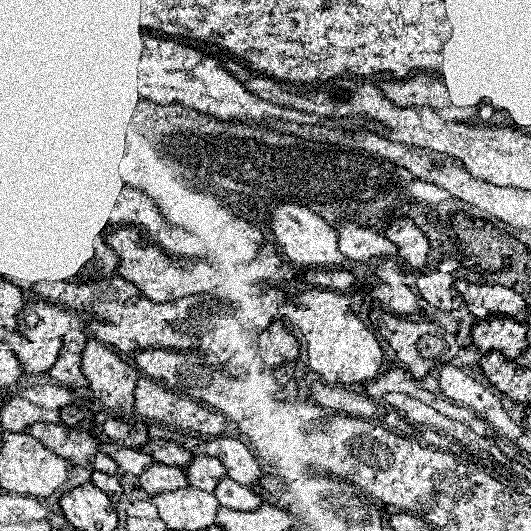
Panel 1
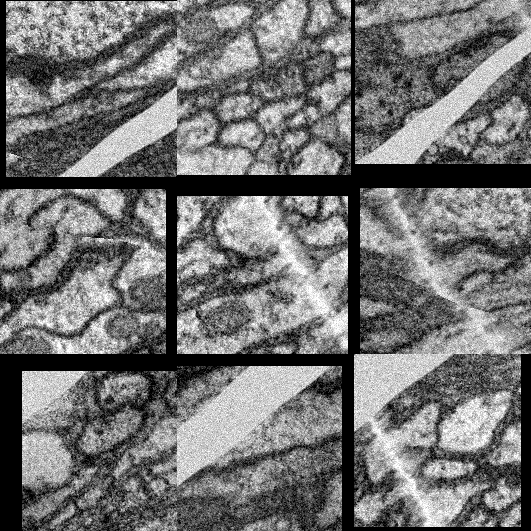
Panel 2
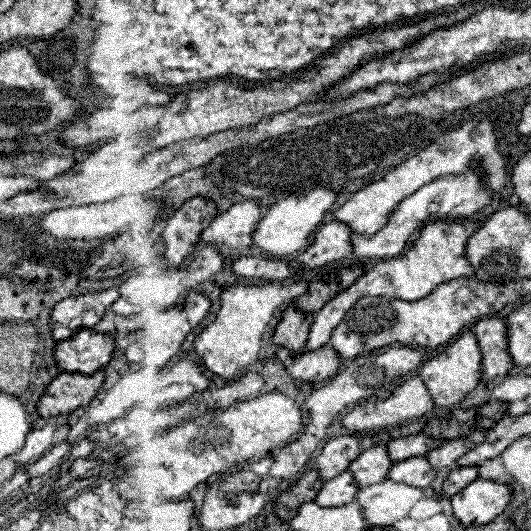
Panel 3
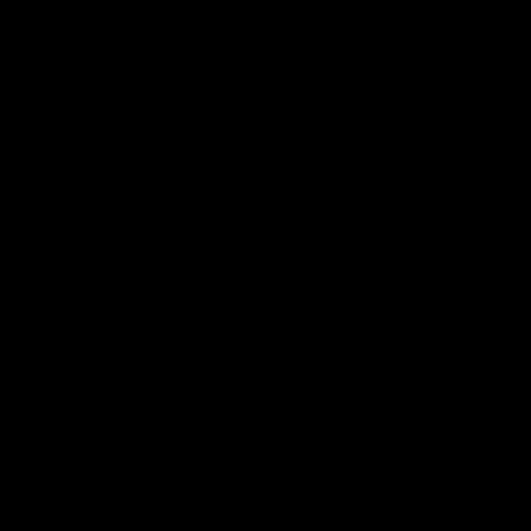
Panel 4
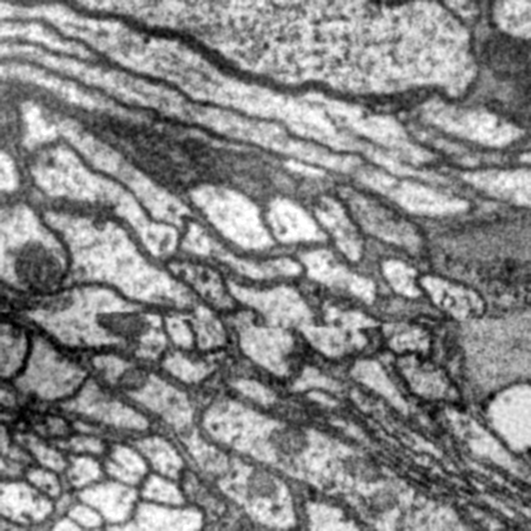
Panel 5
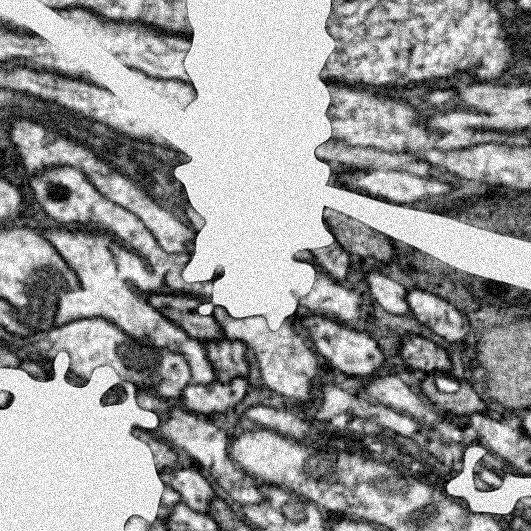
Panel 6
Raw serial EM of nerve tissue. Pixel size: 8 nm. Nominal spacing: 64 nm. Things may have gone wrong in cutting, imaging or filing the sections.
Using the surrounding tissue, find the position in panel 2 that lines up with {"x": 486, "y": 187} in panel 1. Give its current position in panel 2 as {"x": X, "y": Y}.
{"x": 459, "y": 14}

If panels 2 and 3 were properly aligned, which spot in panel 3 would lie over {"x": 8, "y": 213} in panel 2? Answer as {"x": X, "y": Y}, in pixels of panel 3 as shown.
{"x": 384, "y": 199}

